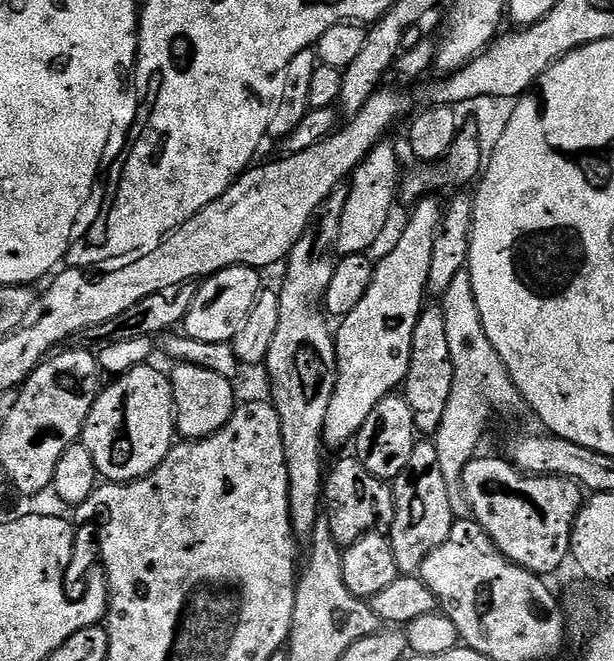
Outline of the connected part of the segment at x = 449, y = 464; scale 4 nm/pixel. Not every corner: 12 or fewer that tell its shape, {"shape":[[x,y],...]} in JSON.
{"shape":[[467,270],[442,297],[454,386],[434,443],[452,511],[495,412],[538,421],[516,391]]}

